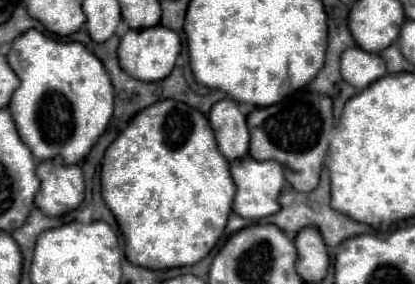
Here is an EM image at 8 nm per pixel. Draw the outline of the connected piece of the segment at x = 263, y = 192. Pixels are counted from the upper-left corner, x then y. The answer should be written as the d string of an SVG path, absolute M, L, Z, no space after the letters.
M242 157L230 163L230 173L236 183L234 211L244 219L262 219L280 211L280 191L284 187L284 169L278 161L254 161L252 157Z

